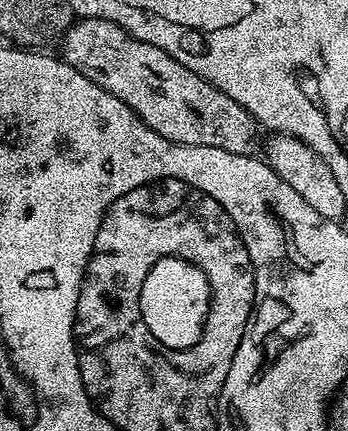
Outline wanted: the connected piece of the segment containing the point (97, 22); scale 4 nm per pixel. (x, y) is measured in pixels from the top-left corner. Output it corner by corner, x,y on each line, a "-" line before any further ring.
79,18
72,21
71,27
67,29
67,33
61,39
61,45
63,45
61,57
64,62
77,68
82,74
89,76
89,80
93,80
93,84
105,88
105,92
117,96
117,100
121,100
126,106
133,108
136,116
149,129
157,132
157,136
165,136
165,140
177,144
225,148
225,152
234,154
254,155
256,153
255,130
257,131
257,123
255,117
249,112
245,112
245,108
241,108
241,104
237,104
237,100
229,100
229,96
225,96
225,92
221,92
221,88
213,88
213,84
209,84
209,80
197,76
197,72
185,68
185,64
181,64
176,58
169,56
169,52
165,52
153,44
145,44
145,40
137,40
137,36
125,32
125,28
104,18

